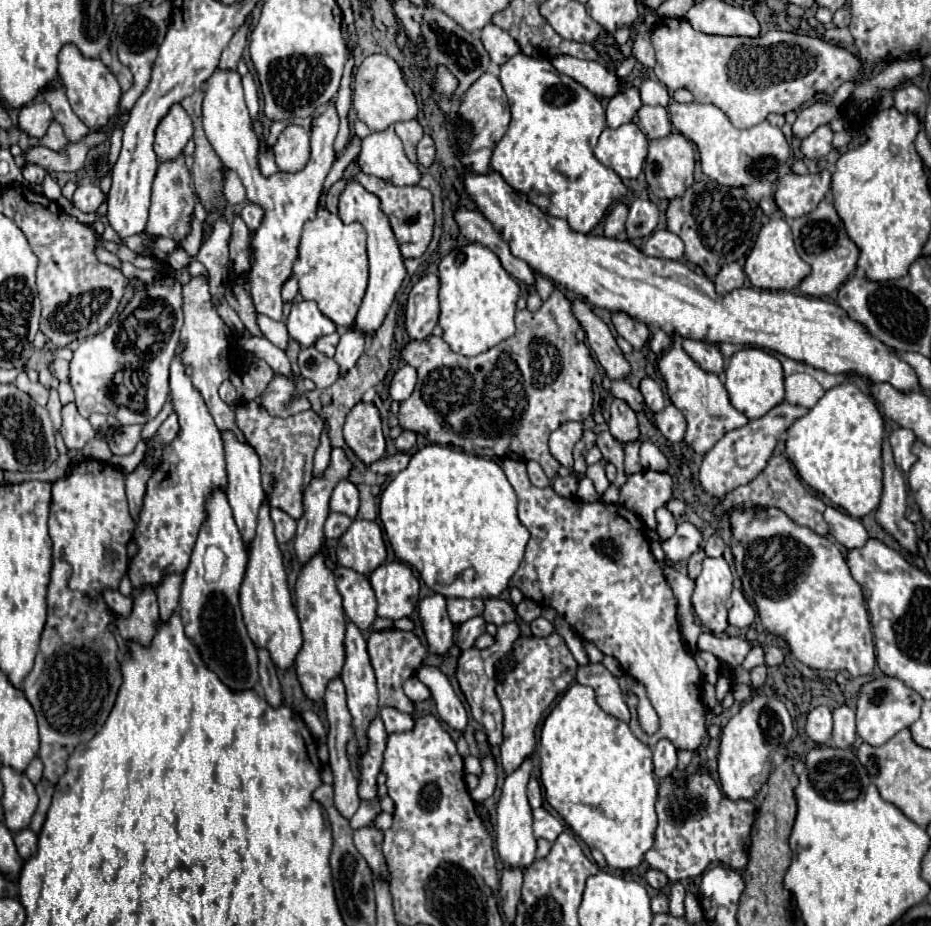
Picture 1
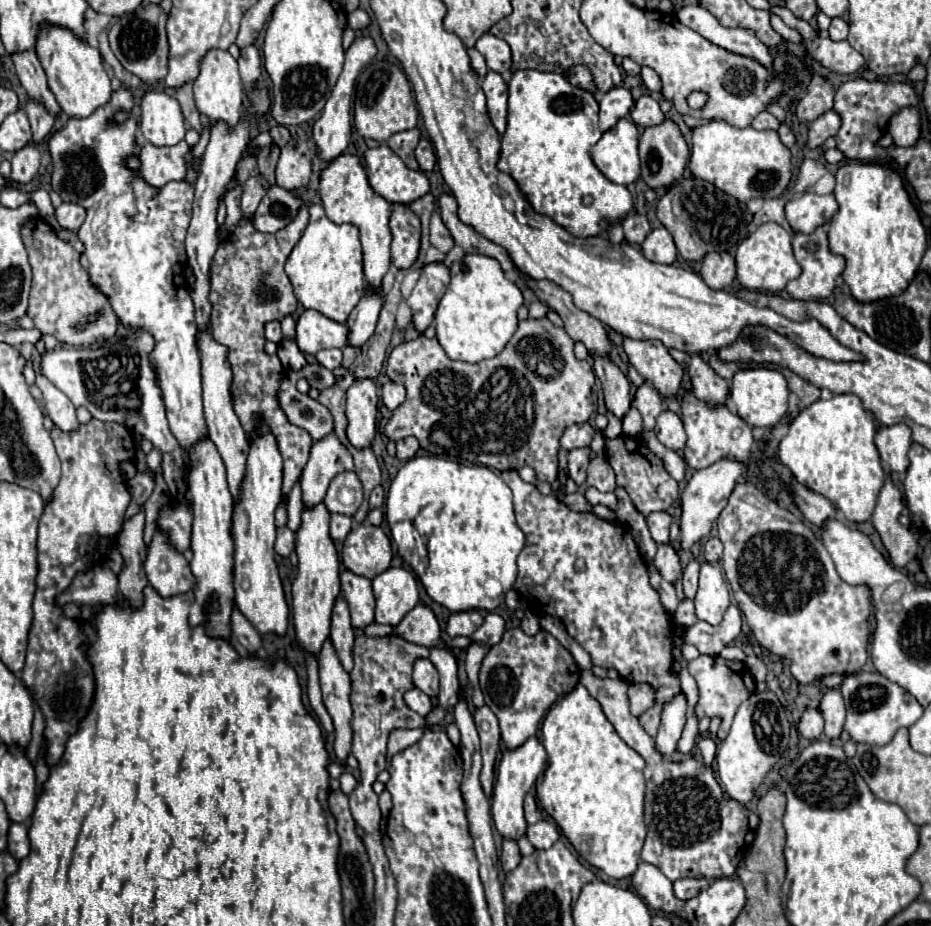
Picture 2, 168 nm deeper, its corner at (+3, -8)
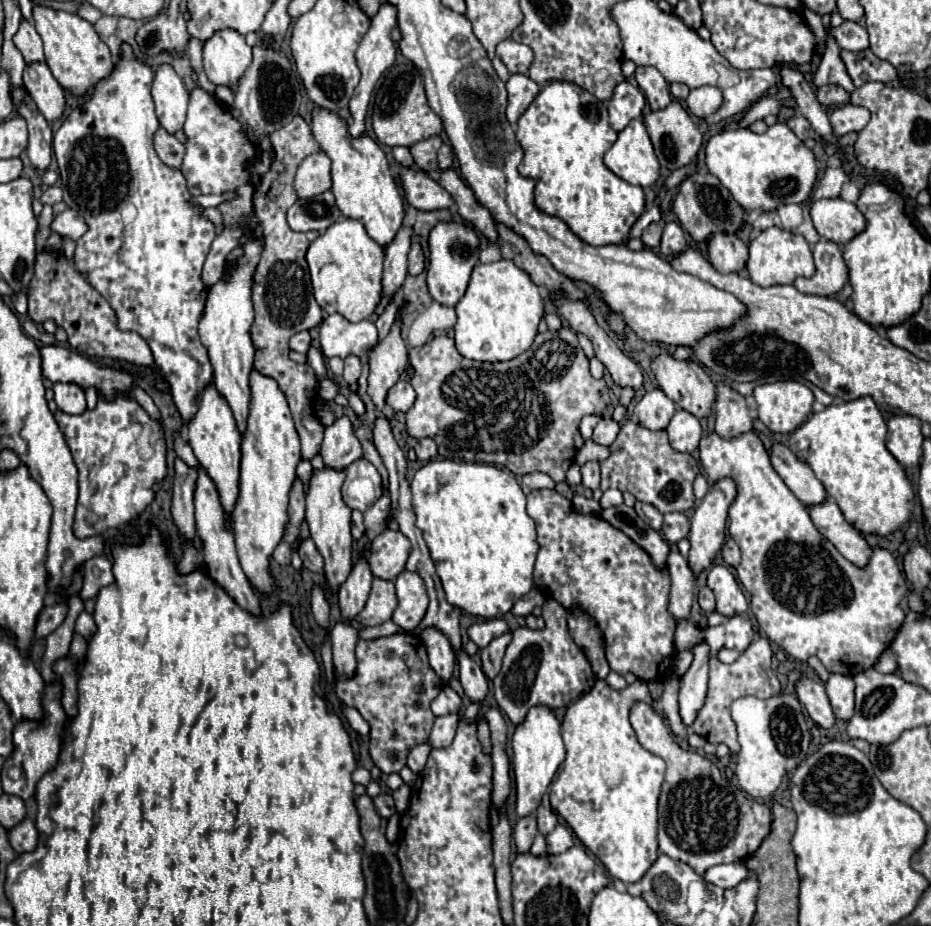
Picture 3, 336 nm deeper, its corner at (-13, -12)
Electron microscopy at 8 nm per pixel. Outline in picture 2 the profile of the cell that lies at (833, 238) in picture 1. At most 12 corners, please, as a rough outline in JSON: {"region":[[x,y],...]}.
{"region":[[826,230],[792,240],[802,274],[786,284],[796,300],[824,300],[844,270]]}

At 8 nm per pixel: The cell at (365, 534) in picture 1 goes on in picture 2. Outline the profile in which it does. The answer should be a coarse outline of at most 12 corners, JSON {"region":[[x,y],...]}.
{"region":[[360,524],[344,540],[342,562],[374,578],[390,566],[380,526]]}

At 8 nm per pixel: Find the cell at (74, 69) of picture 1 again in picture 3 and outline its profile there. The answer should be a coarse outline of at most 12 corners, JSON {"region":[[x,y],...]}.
{"region":[[34,8],[46,64],[66,92],[90,96],[110,50],[78,14]]}

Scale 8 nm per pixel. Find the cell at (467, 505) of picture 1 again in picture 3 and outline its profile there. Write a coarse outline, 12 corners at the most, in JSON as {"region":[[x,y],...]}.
{"region":[[432,460],[416,526],[446,592],[500,618],[540,546],[512,472]]}

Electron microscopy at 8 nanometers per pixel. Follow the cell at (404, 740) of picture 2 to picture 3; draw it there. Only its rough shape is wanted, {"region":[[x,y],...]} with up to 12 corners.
{"region":[[414,746],[408,754],[408,768],[420,772],[432,746]]}

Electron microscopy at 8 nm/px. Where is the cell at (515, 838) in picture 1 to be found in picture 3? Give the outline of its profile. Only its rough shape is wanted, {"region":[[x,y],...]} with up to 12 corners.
{"region":[[554,712],[516,726],[516,816],[536,816],[566,756]]}

